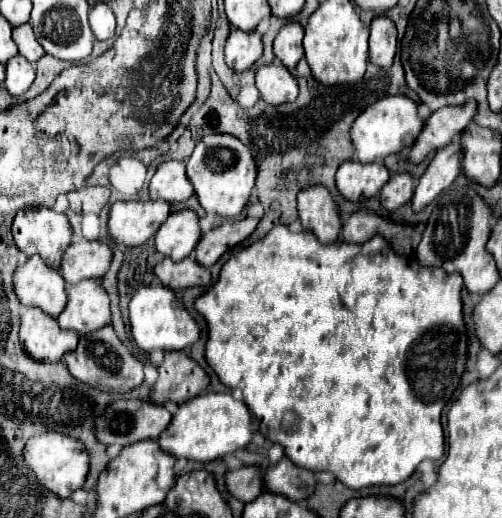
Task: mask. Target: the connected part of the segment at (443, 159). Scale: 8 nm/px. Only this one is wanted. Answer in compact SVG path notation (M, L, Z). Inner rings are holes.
M454 139L450 145L446 145L434 155L434 159L430 161L424 175L418 179L418 185L414 189L414 197L410 201L414 213L426 209L426 205L430 205L444 189L452 185L452 181L460 175L460 161L462 151L458 139Z

